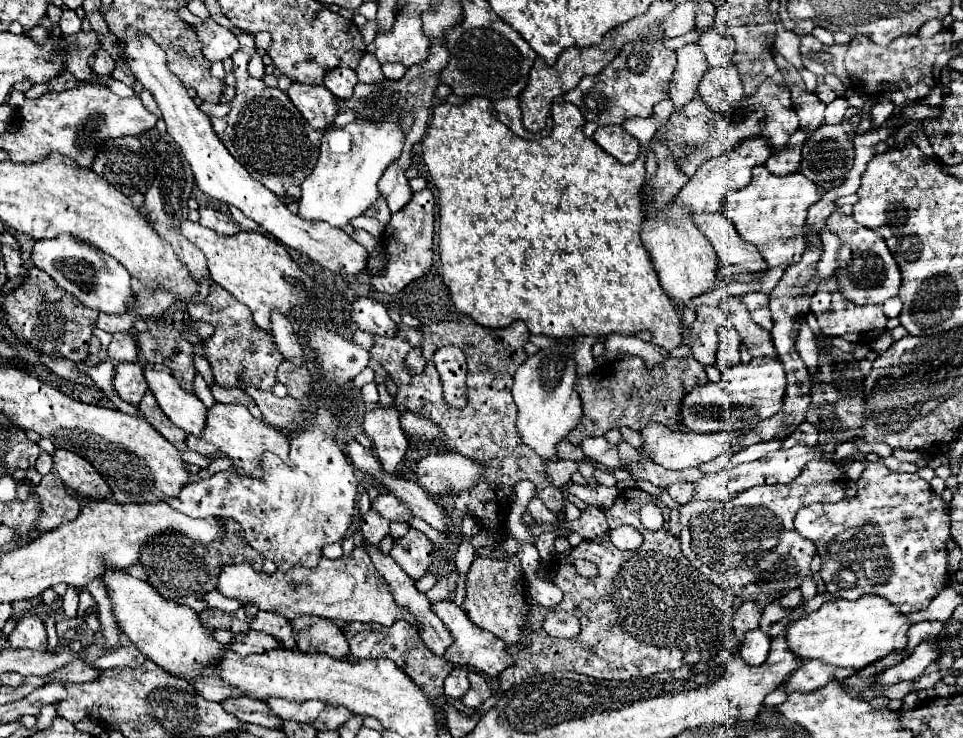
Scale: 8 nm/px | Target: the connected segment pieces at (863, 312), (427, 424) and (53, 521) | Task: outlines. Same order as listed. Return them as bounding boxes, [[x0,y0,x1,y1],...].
[[811,277,887,345],[399,411,443,463],[37,473,79,529]]

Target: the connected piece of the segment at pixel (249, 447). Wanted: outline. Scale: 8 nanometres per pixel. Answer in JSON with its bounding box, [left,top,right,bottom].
[185,403,287,475]

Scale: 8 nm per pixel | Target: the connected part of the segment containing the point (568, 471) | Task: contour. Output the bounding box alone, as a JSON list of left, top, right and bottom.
[547,459,579,487]

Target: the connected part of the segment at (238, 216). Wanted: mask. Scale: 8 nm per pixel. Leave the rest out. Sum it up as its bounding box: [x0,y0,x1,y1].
[229,207,257,229]

